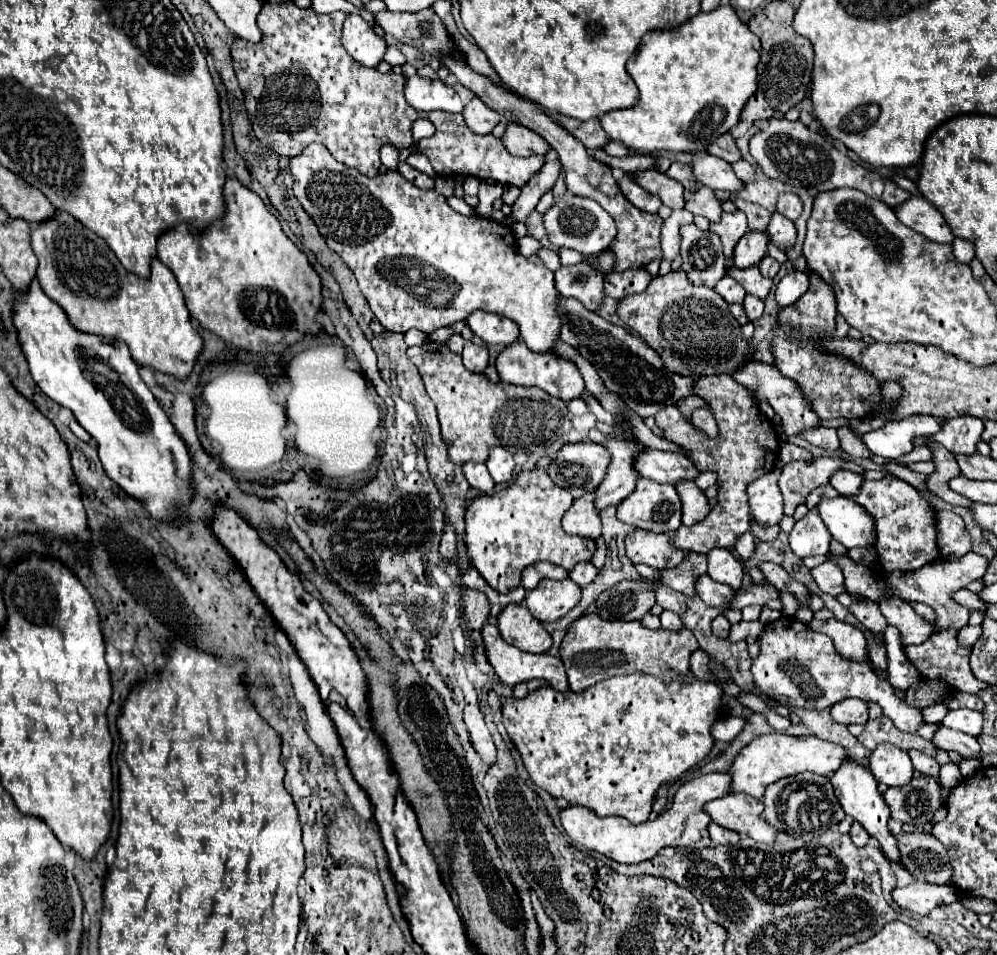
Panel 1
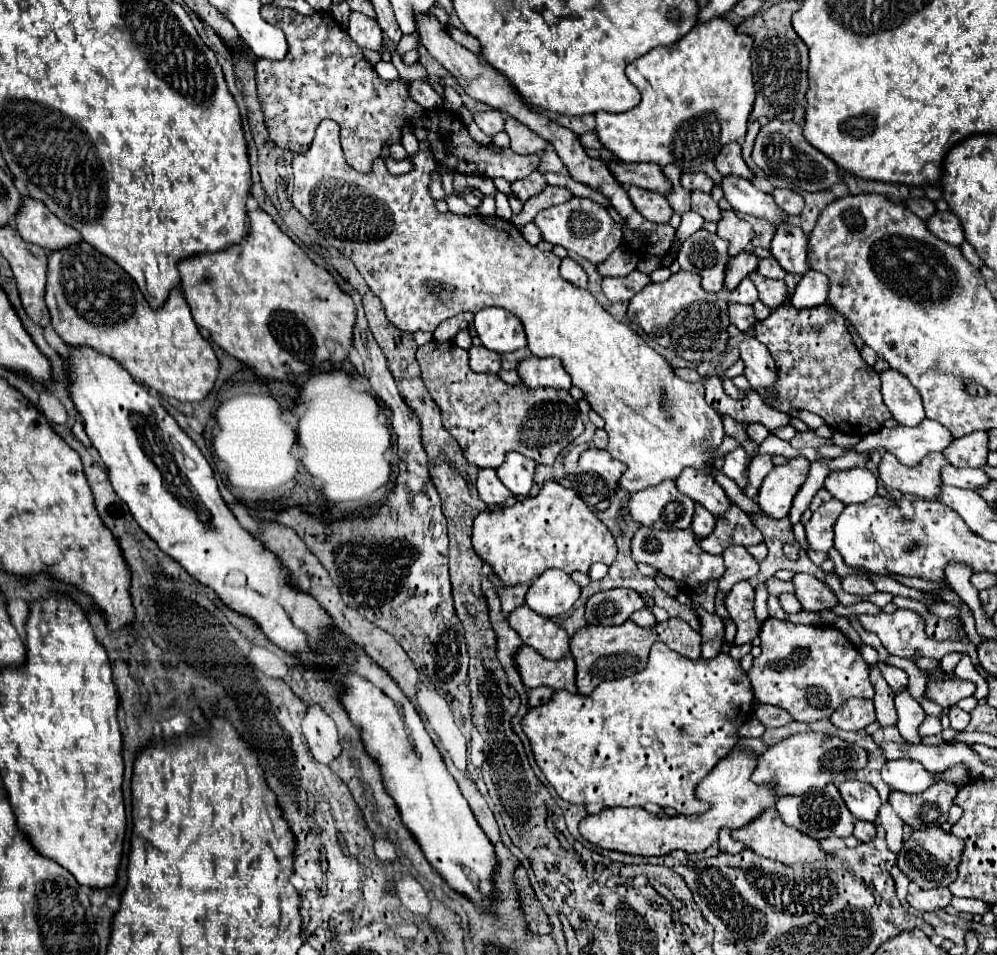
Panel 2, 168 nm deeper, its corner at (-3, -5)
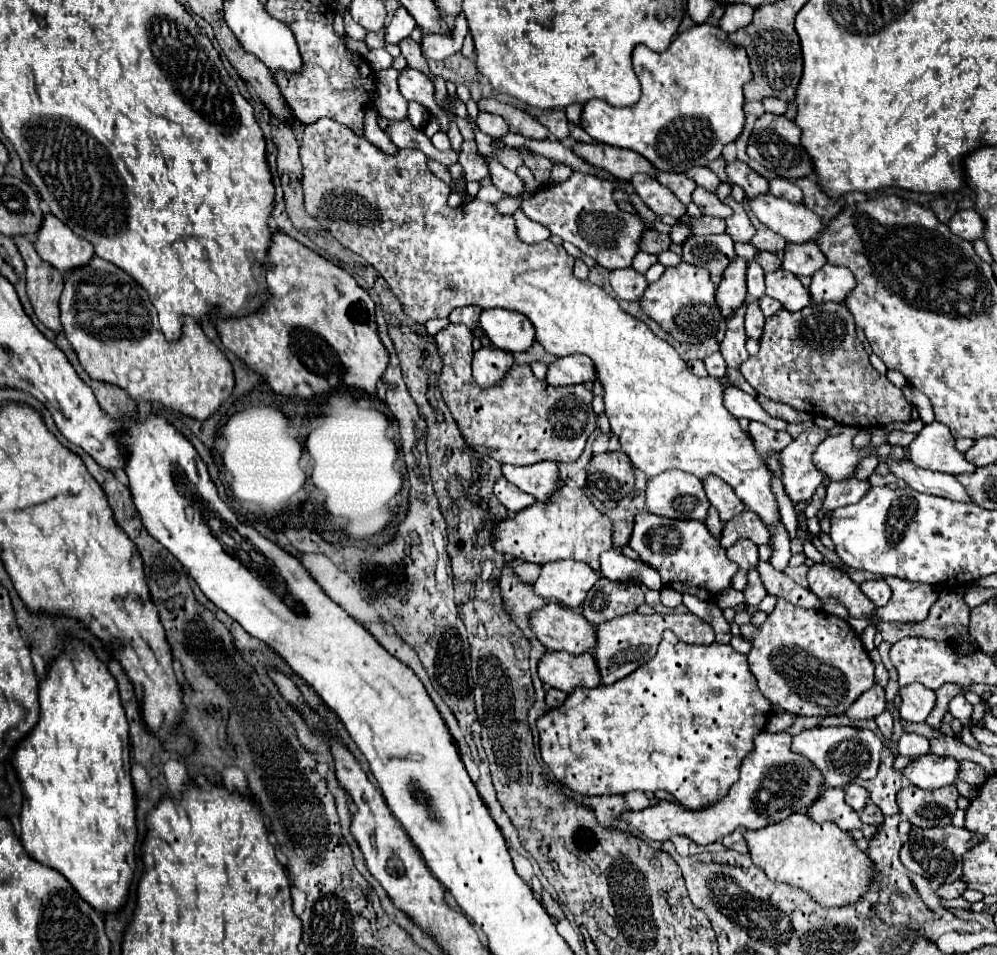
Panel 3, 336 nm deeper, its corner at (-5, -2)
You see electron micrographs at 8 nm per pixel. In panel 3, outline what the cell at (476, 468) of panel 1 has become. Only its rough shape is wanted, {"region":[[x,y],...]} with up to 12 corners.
{"region":[[501,477],[495,483],[497,499],[511,511],[535,503],[535,497]]}

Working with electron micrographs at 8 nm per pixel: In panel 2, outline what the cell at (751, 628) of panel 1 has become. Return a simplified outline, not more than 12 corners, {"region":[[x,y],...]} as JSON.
{"region":[[657,642],[523,730],[571,804],[699,814],[753,714],[737,660]]}

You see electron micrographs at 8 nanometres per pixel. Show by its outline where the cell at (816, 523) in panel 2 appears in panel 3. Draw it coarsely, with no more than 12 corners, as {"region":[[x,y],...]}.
{"region":[[857,477],[831,483],[823,509],[857,503],[869,481]]}

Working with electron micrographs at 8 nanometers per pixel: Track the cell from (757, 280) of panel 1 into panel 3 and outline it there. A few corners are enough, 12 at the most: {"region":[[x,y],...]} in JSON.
{"region":[[767,273],[767,295],[787,311],[811,303],[809,291],[793,273]]}

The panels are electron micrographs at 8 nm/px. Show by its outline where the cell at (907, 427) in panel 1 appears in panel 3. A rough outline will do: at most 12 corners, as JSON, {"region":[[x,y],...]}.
{"region":[[923,427],[909,459],[923,469],[959,475],[975,465],[957,451],[949,427]]}

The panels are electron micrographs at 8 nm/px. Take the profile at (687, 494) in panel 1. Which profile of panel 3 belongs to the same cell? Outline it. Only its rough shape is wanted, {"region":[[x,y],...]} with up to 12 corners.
{"region":[[715,507],[709,509],[705,525],[713,537],[721,537],[723,521]]}

